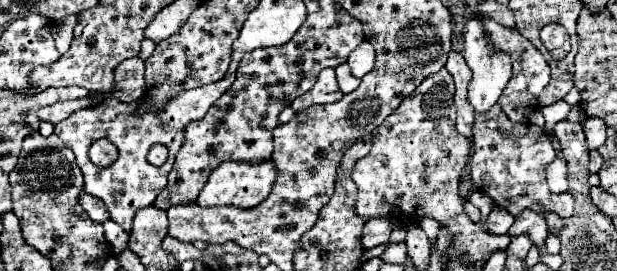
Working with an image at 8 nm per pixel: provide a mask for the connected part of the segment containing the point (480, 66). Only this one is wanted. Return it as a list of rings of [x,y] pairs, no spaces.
[[[478,17],[470,19],[464,27],[464,49],[462,49],[462,57],[464,61],[468,63],[468,67],[472,69],[472,81],[468,85],[468,101],[470,105],[478,111],[478,113],[484,113],[488,111],[500,97],[502,89],[506,87],[508,79],[510,79],[510,69],[512,69],[512,61],[510,61],[510,55],[508,53],[502,53],[502,51],[496,51],[494,49],[494,43],[490,39],[484,37],[486,31],[480,23]]]

